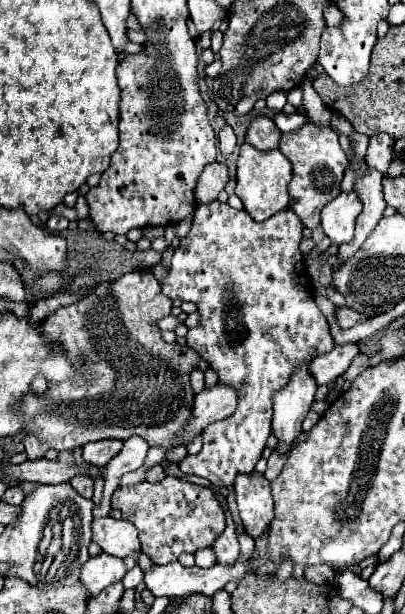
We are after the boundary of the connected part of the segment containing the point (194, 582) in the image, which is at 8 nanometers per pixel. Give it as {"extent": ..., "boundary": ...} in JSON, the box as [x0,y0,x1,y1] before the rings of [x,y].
{"extent":[145,556,251,598],"boundary":[[[239,556],[235,566],[229,568],[229,566],[223,566],[223,564],[215,564],[213,568],[183,568],[179,562],[173,562],[173,564],[165,564],[165,566],[153,566],[149,572],[145,572],[145,584],[147,584],[147,590],[151,590],[153,596],[167,596],[167,598],[173,598],[173,596],[191,596],[191,594],[203,594],[203,596],[213,596],[217,590],[221,590],[229,580],[233,578],[243,578],[251,566],[249,566],[251,558],[243,558]]]}

